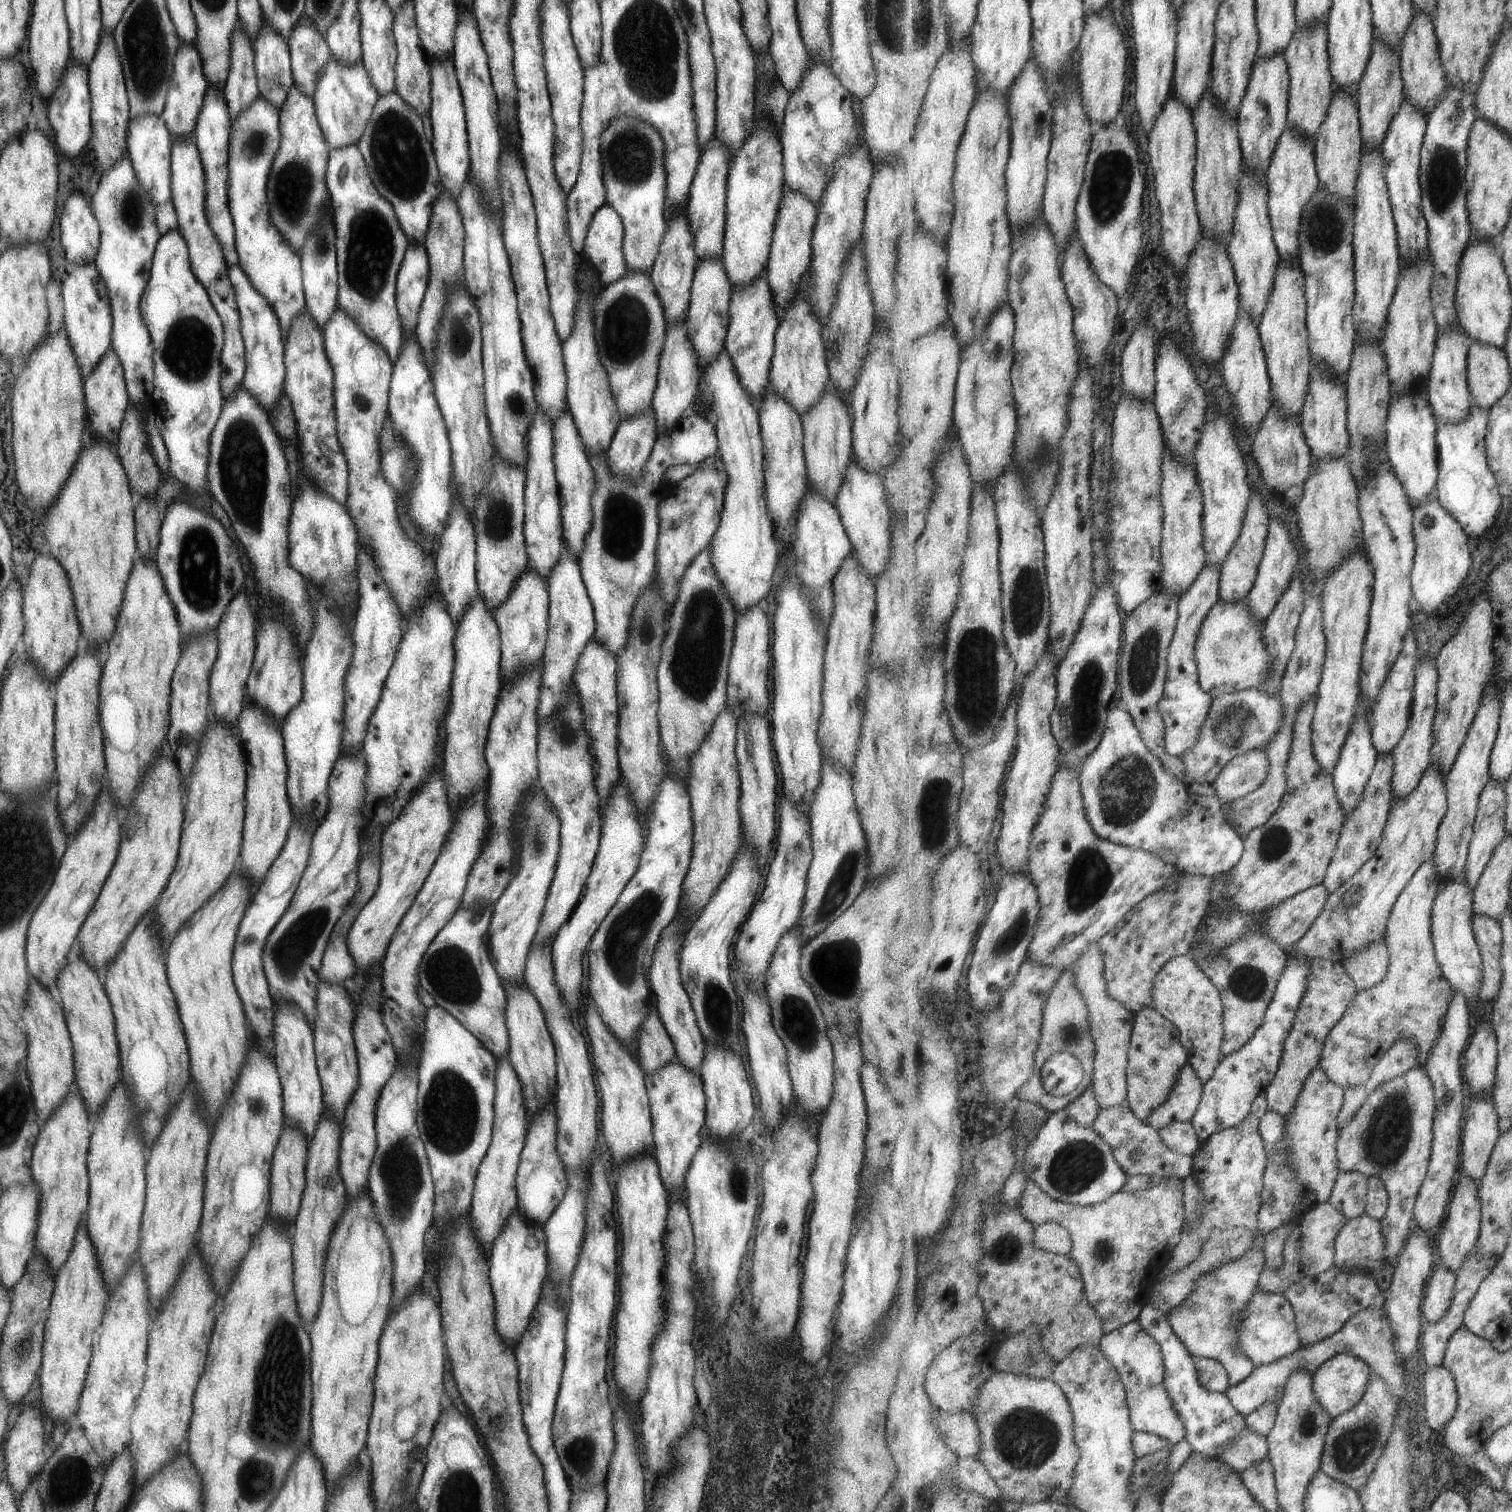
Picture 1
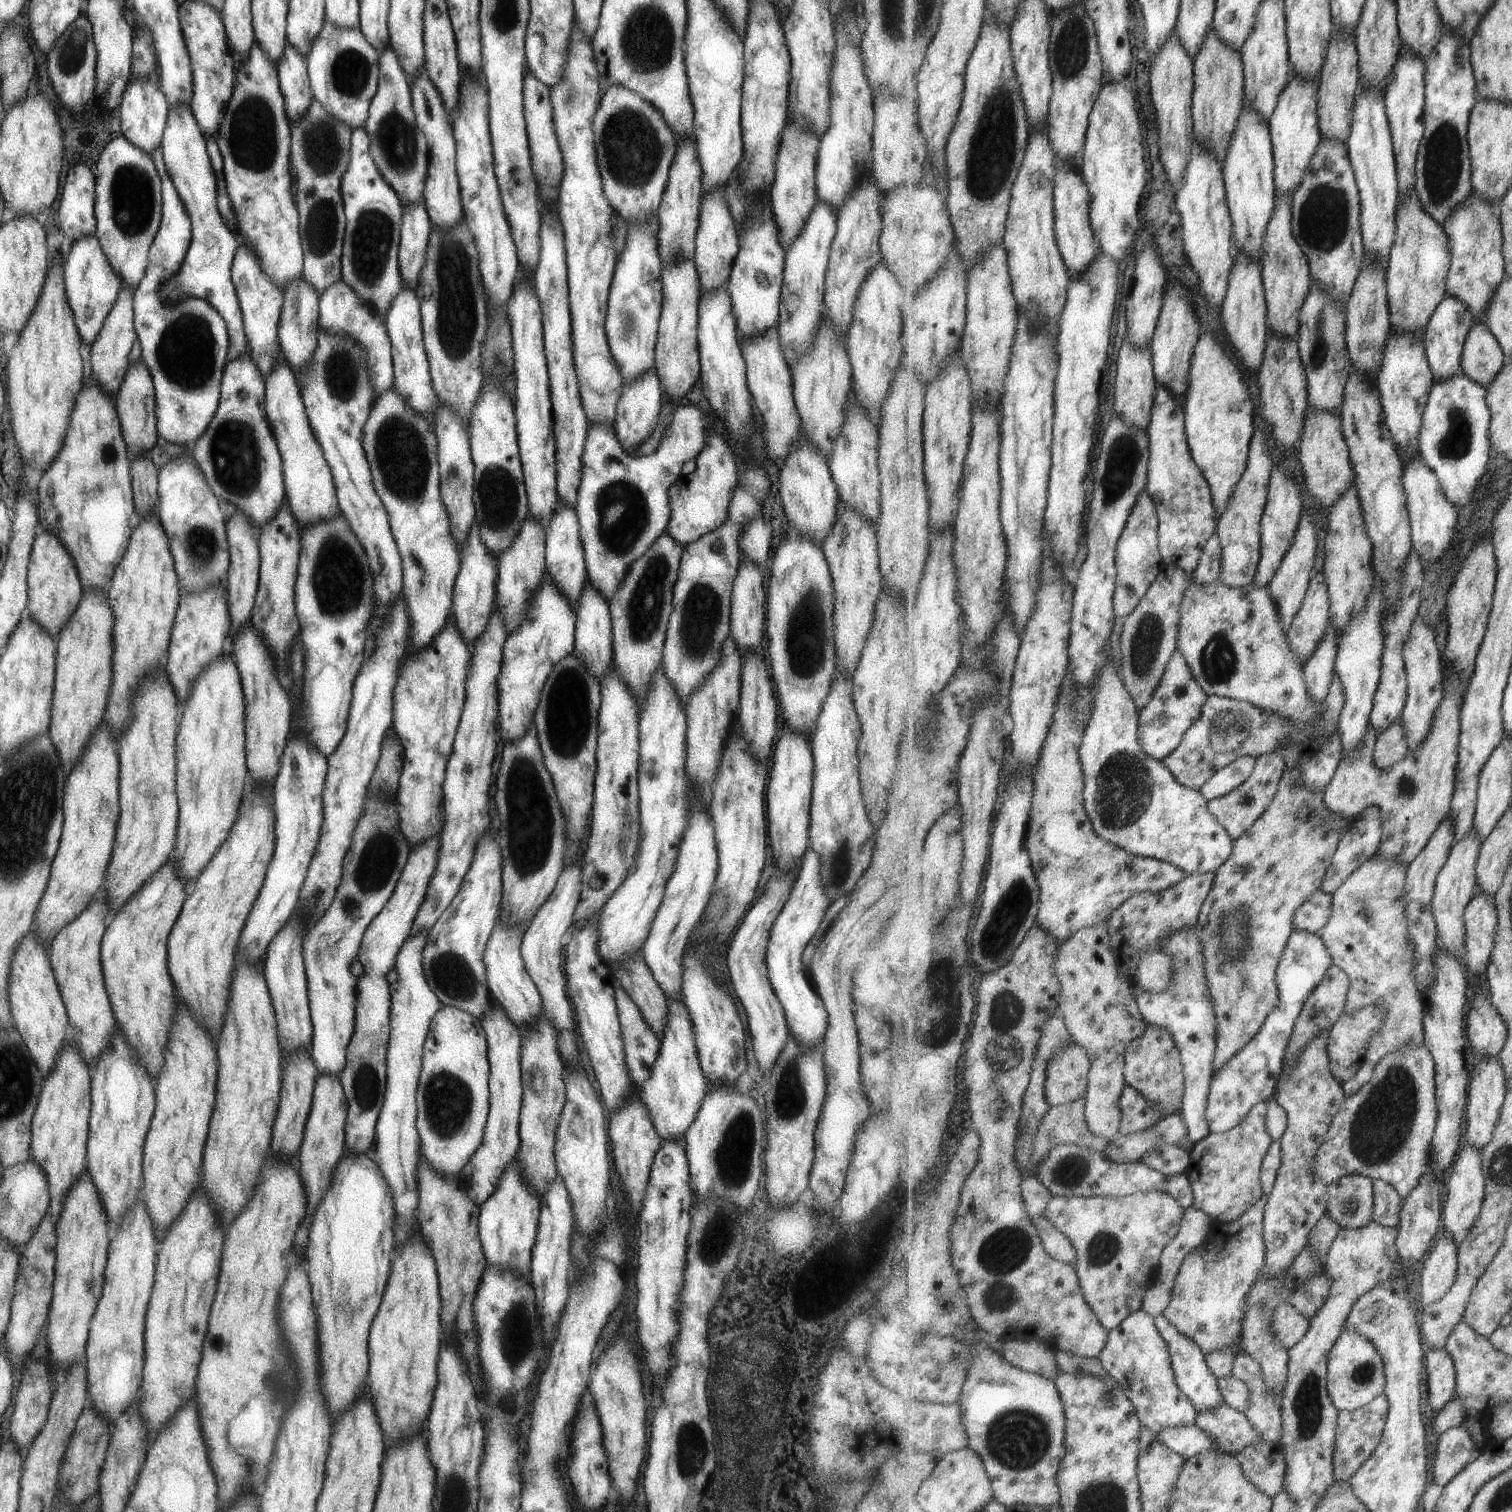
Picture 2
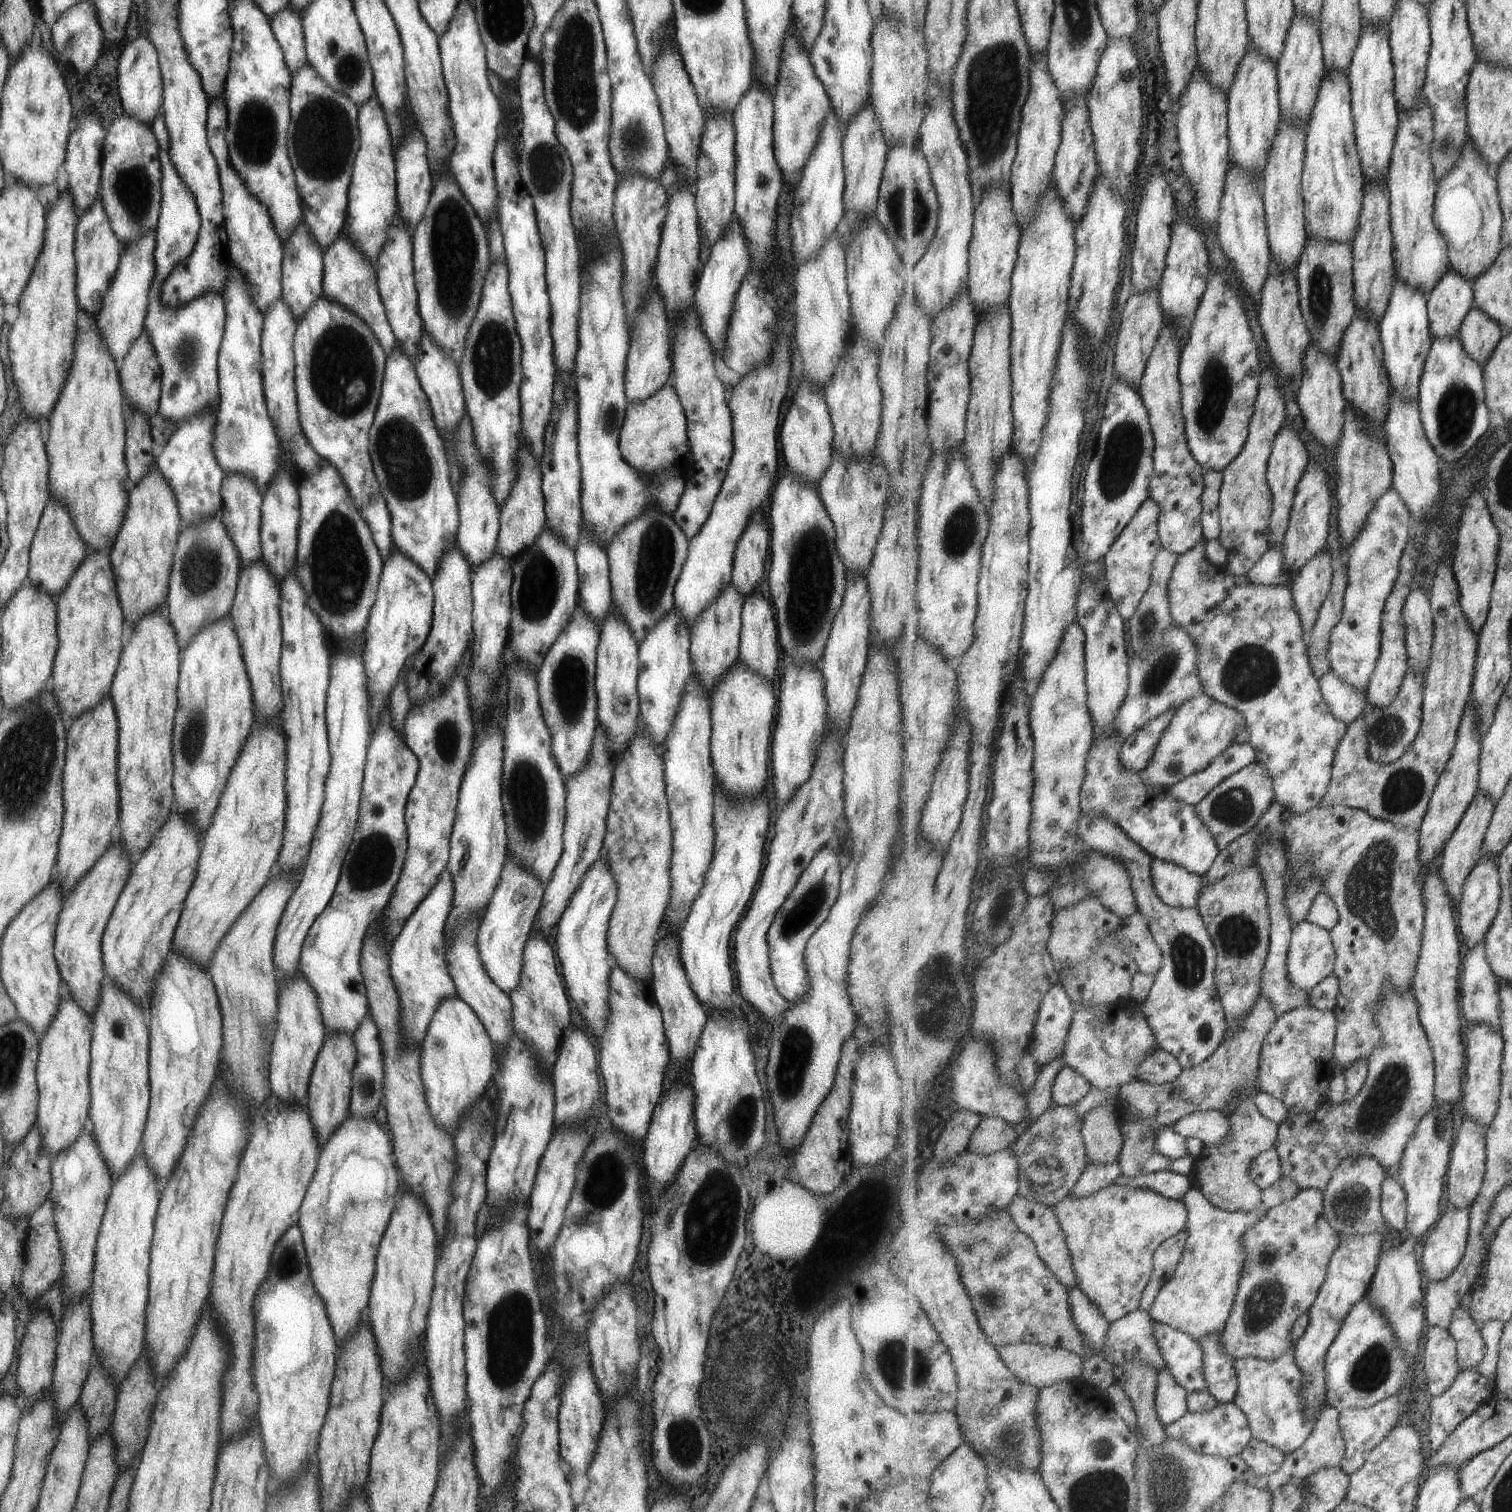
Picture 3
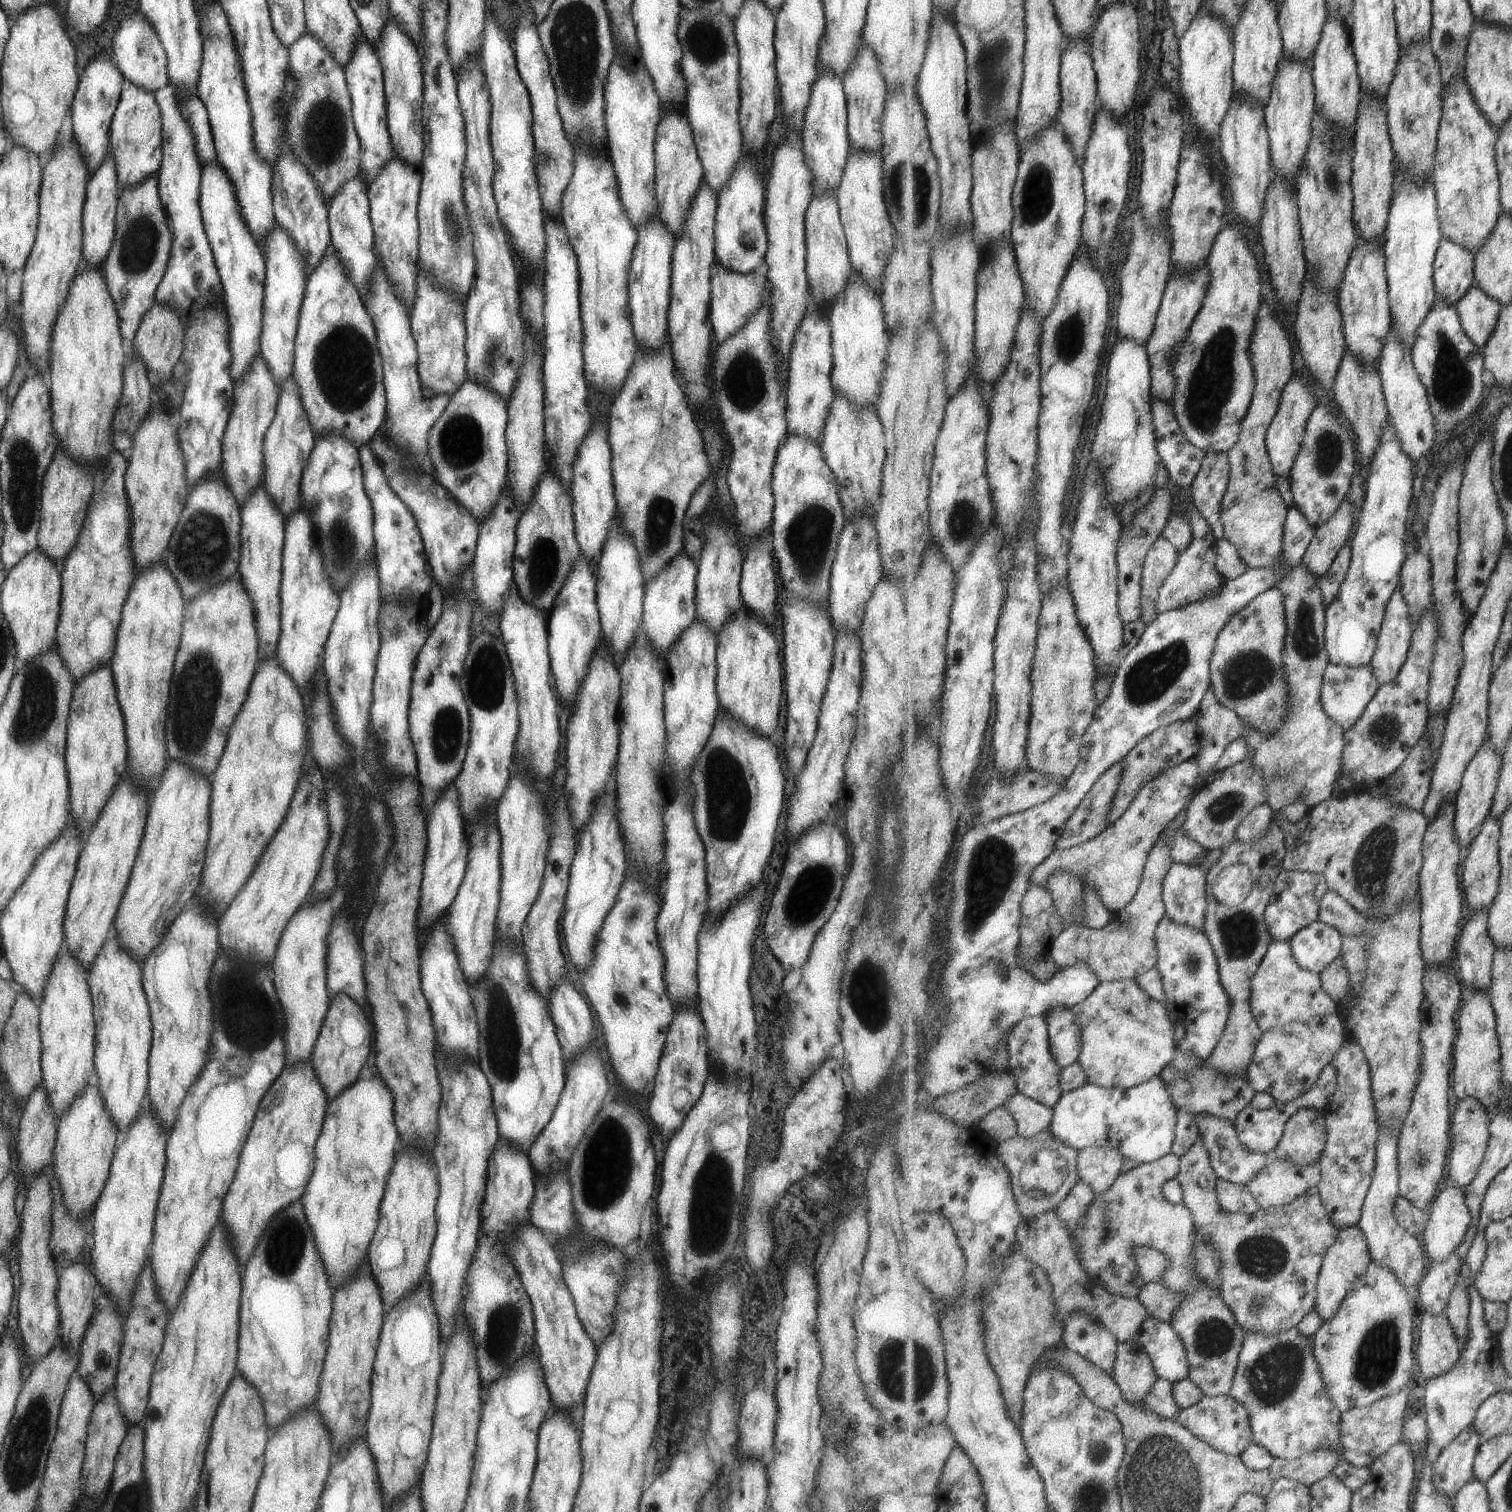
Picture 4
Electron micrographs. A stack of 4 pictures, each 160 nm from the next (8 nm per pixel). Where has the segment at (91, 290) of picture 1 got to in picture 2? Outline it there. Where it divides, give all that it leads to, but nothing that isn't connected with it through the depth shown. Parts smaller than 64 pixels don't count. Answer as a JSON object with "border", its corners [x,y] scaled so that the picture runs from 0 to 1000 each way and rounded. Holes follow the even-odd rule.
{"border":[[[62,155],[56,155],[44,163],[42,177],[42,196],[47,204],[52,222],[54,226],[60,228],[64,224],[64,220],[77,198],[79,185],[71,175]]]}

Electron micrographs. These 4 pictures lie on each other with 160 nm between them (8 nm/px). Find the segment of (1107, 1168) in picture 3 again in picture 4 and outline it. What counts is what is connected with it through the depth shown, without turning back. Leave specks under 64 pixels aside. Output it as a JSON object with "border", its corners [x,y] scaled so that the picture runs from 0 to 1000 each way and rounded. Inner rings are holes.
{"border":[[[714,780],[713,783],[711,784],[710,786],[707,789],[707,791],[700,798],[701,806],[708,815],[710,821],[712,820],[710,819],[710,813],[713,813],[713,811],[718,804],[719,800],[721,799],[721,796],[723,794],[724,787],[722,784],[718,781]]]}

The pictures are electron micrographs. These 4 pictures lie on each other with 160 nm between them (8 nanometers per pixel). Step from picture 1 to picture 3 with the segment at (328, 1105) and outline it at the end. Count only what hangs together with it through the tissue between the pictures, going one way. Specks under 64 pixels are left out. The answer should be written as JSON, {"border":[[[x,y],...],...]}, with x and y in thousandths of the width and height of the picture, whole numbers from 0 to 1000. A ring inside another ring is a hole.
{"border":[[[257,466],[252,479],[243,493],[237,541],[227,569],[219,595],[203,615],[198,627],[197,642],[209,657],[215,684],[232,685],[243,669],[242,652],[237,640],[243,613],[249,608],[265,579],[269,560],[267,533],[276,512],[276,501],[256,480]]]}

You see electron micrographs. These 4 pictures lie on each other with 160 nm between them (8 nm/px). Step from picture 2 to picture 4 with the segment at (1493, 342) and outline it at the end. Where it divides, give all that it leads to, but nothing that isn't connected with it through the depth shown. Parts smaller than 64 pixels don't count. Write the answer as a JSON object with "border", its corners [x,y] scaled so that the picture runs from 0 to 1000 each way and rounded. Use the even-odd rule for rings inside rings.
{"border":[[[977,187],[964,200],[963,204],[968,217],[970,222],[978,230],[982,230],[988,222],[989,218],[991,217],[991,211],[993,208],[993,203],[990,198],[986,197],[981,192],[979,192]]]}

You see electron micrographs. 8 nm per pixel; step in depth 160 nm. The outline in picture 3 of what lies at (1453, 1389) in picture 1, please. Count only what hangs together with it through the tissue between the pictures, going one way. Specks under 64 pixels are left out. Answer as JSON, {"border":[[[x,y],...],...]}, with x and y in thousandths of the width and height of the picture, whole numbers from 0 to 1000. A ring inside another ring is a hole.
{"border":[[[946,877],[944,880],[942,892],[942,906],[946,924],[956,922],[965,911],[964,888],[958,880]]]}

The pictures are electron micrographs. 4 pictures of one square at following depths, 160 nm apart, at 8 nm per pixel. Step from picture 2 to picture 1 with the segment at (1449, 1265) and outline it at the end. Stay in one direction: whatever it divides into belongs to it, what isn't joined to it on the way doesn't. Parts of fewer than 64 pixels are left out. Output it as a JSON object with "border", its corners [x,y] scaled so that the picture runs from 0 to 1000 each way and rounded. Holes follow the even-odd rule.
{"border":[[[952,835],[952,839],[950,839],[946,847],[944,849],[944,857],[941,859],[941,870],[943,875],[950,875],[956,870],[959,866],[962,858],[962,853],[963,851],[964,843],[963,841],[958,840]]]}

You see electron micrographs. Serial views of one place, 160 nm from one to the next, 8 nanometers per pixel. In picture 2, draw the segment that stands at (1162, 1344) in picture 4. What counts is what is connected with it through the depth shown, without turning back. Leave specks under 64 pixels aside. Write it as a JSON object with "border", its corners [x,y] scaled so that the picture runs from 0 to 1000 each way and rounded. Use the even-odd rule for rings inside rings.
{"border":[[[770,869],[767,870],[764,873],[766,880],[772,889],[778,915],[788,925],[788,927],[790,929],[792,934],[800,935],[804,932],[806,932],[808,929],[810,929],[811,926],[808,923],[808,917],[806,915],[806,912],[802,909],[802,907],[798,902],[798,896],[796,896],[796,892],[785,883],[782,883],[776,875],[772,873],[772,871]]]}

